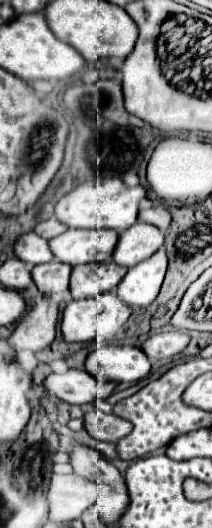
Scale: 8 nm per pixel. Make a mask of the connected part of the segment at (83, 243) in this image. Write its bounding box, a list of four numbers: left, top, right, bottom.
[49,230,119,266]

